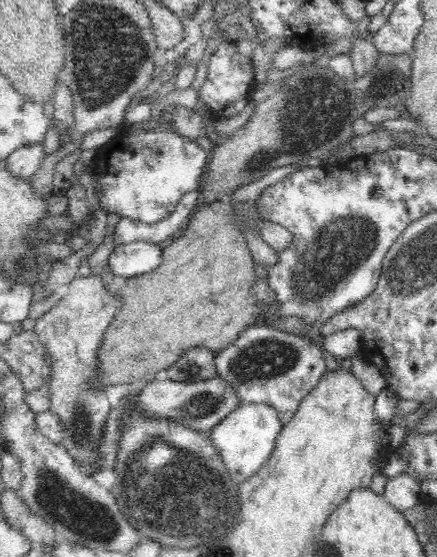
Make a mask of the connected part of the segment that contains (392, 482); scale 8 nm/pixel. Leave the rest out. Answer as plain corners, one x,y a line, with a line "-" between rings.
406,472
387,480
384,495
401,513
414,508
420,501
420,484

